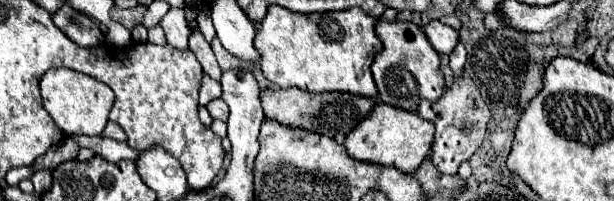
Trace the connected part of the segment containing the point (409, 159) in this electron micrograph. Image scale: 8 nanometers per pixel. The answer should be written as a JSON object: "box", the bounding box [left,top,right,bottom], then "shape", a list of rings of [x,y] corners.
{"box":[343,104,433,174],"shape":[[[375,104],[373,112],[369,112],[345,136],[343,146],[347,154],[355,160],[393,166],[405,174],[411,174],[429,154],[431,140],[433,140],[433,124],[425,122],[417,112],[405,112],[405,110],[385,106],[385,104]]]}

